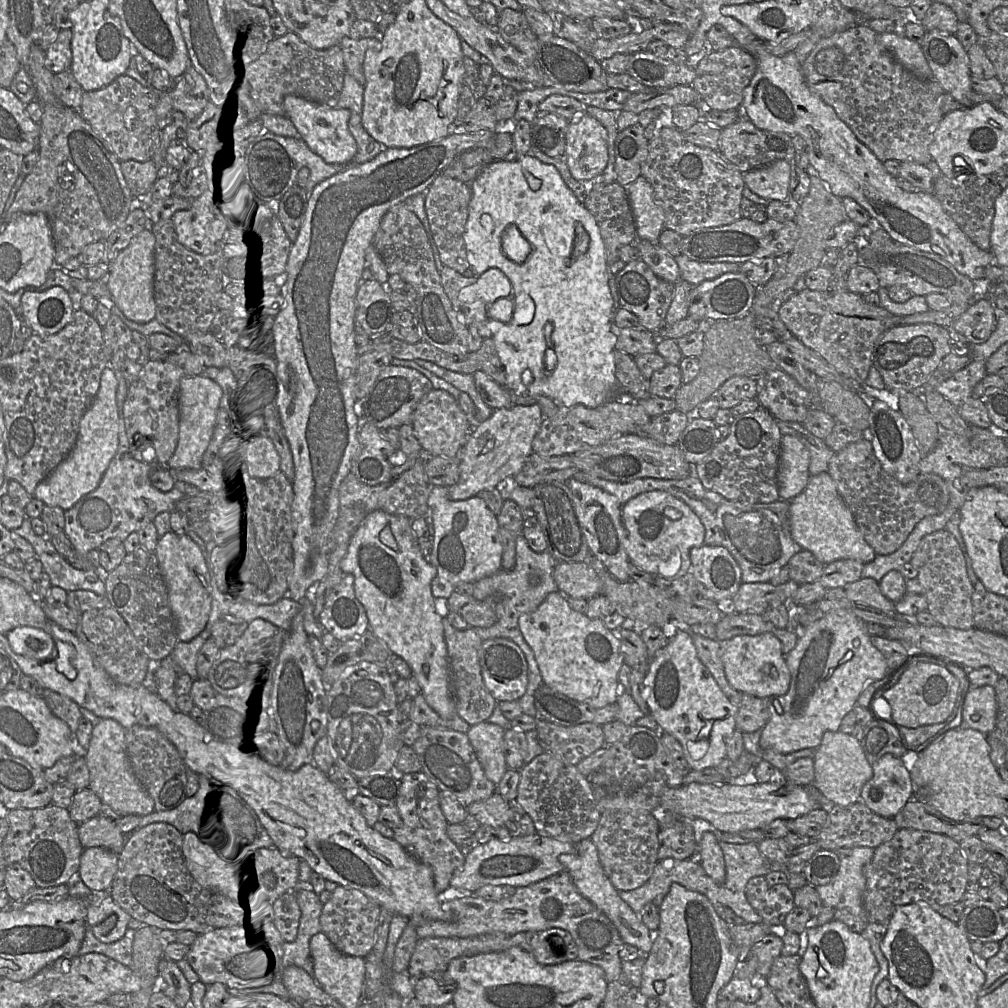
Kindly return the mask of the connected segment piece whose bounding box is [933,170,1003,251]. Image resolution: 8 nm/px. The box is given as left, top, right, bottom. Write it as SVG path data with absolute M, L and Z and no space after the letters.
M961 171L955 177L938 176L934 180L933 194L943 210L965 235L981 250L990 250L990 233L994 216L994 203L1003 189L987 175Z

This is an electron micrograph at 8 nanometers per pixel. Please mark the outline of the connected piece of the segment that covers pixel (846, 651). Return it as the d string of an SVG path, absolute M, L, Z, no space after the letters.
M837 609L800 630L795 647L785 655L791 673L786 694L769 699L769 719L762 729L760 747L781 754L806 748L817 748L827 731L838 731L844 716L850 712L863 689L870 683L886 679L891 670L881 652L872 644L866 623L850 611Z

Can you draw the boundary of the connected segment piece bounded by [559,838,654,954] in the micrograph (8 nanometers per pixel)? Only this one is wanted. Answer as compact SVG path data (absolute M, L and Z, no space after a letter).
M591 838L584 839L576 844L574 853L565 853L559 856L579 892L602 911L615 925L624 943L634 945L644 953L650 953L653 946L649 929L645 926L639 914L621 899L619 891L613 886L606 875L599 859L598 849Z

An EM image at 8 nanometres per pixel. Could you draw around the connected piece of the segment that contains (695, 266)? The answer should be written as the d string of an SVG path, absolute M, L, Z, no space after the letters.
M678 255L675 258L680 269L681 277L693 286L720 277L726 273L740 272L742 263L706 263L689 259L685 255Z

